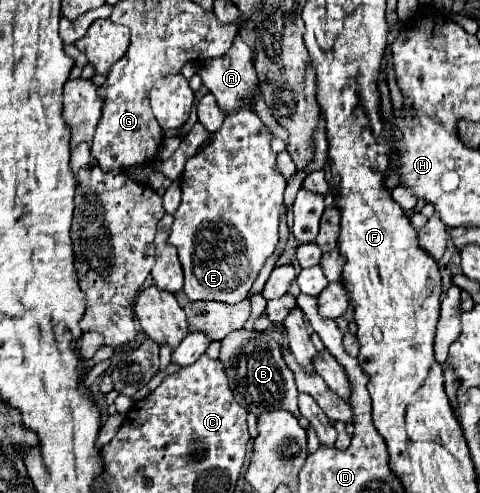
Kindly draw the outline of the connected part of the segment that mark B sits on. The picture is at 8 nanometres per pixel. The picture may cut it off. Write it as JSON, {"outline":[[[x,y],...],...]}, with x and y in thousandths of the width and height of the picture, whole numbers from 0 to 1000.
{"outline":[[[485,671],[460,692],[456,728],[469,744],[469,761],[477,769],[477,785],[494,809],[519,838],[544,842],[569,830],[594,830],[619,846],[627,866],[644,866],[644,854],[623,842],[619,830],[619,785],[610,769],[610,753],[598,744],[581,696],[565,684],[560,671]]]}

